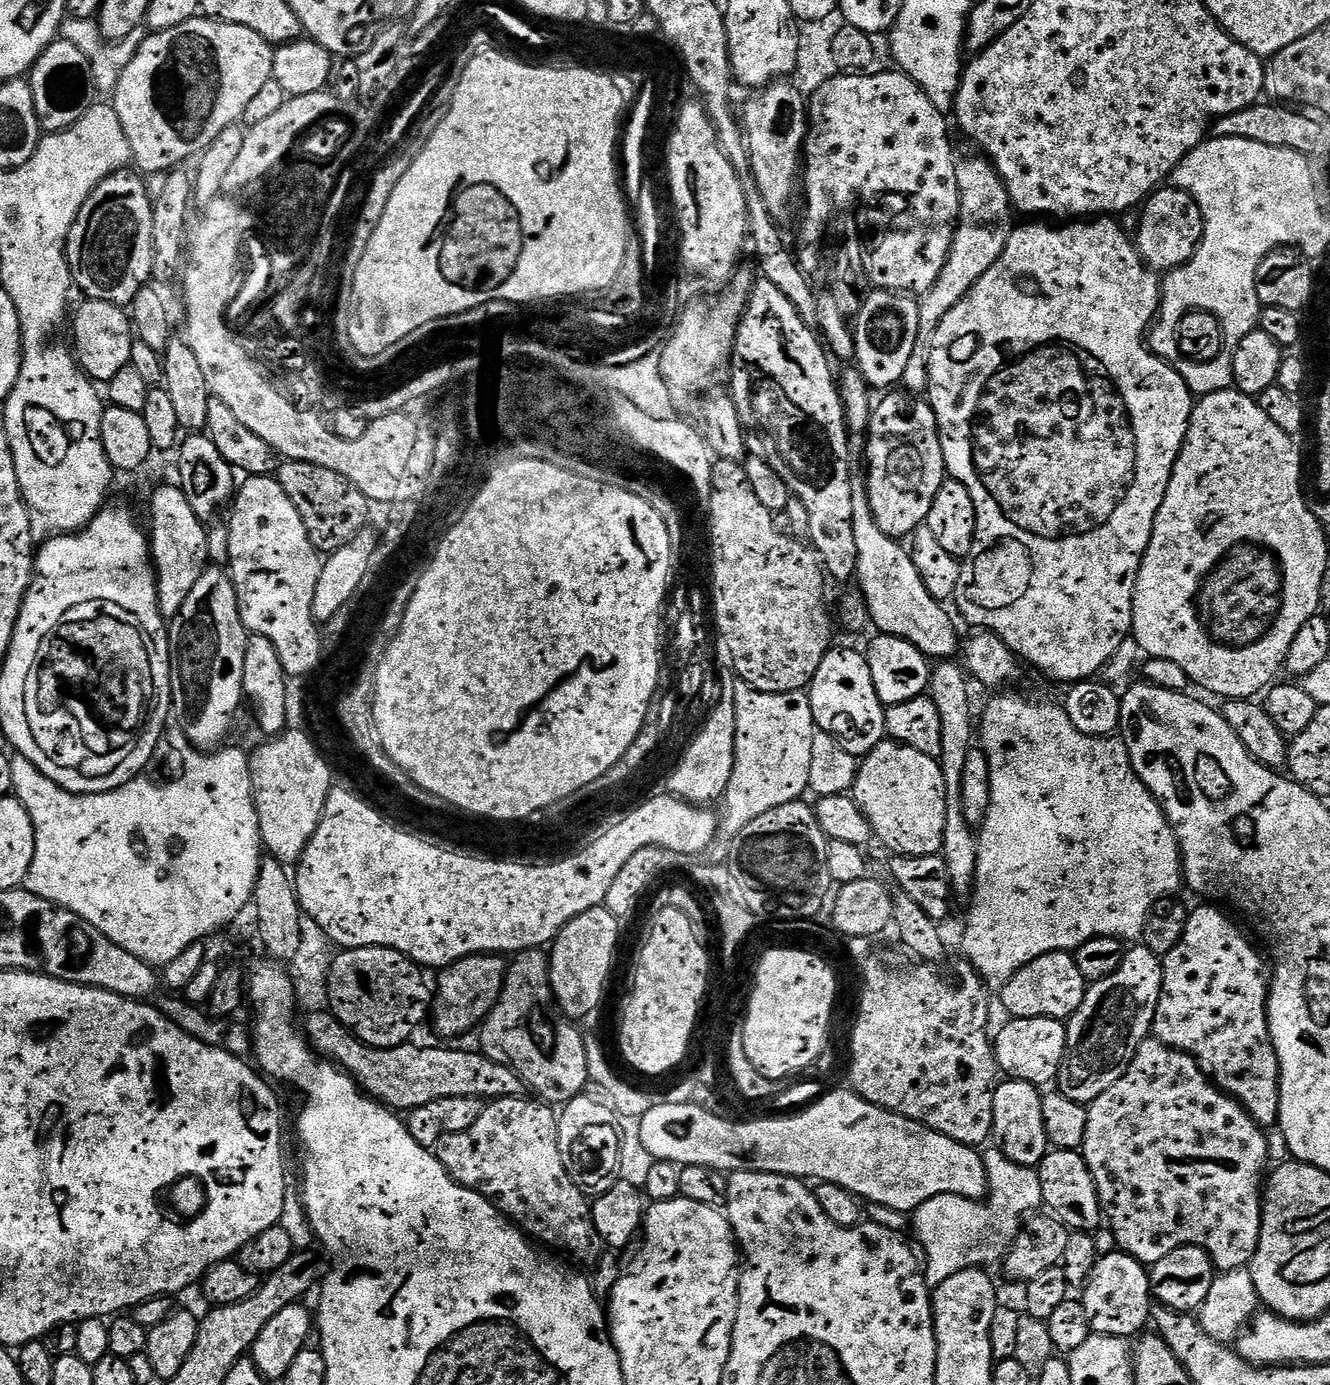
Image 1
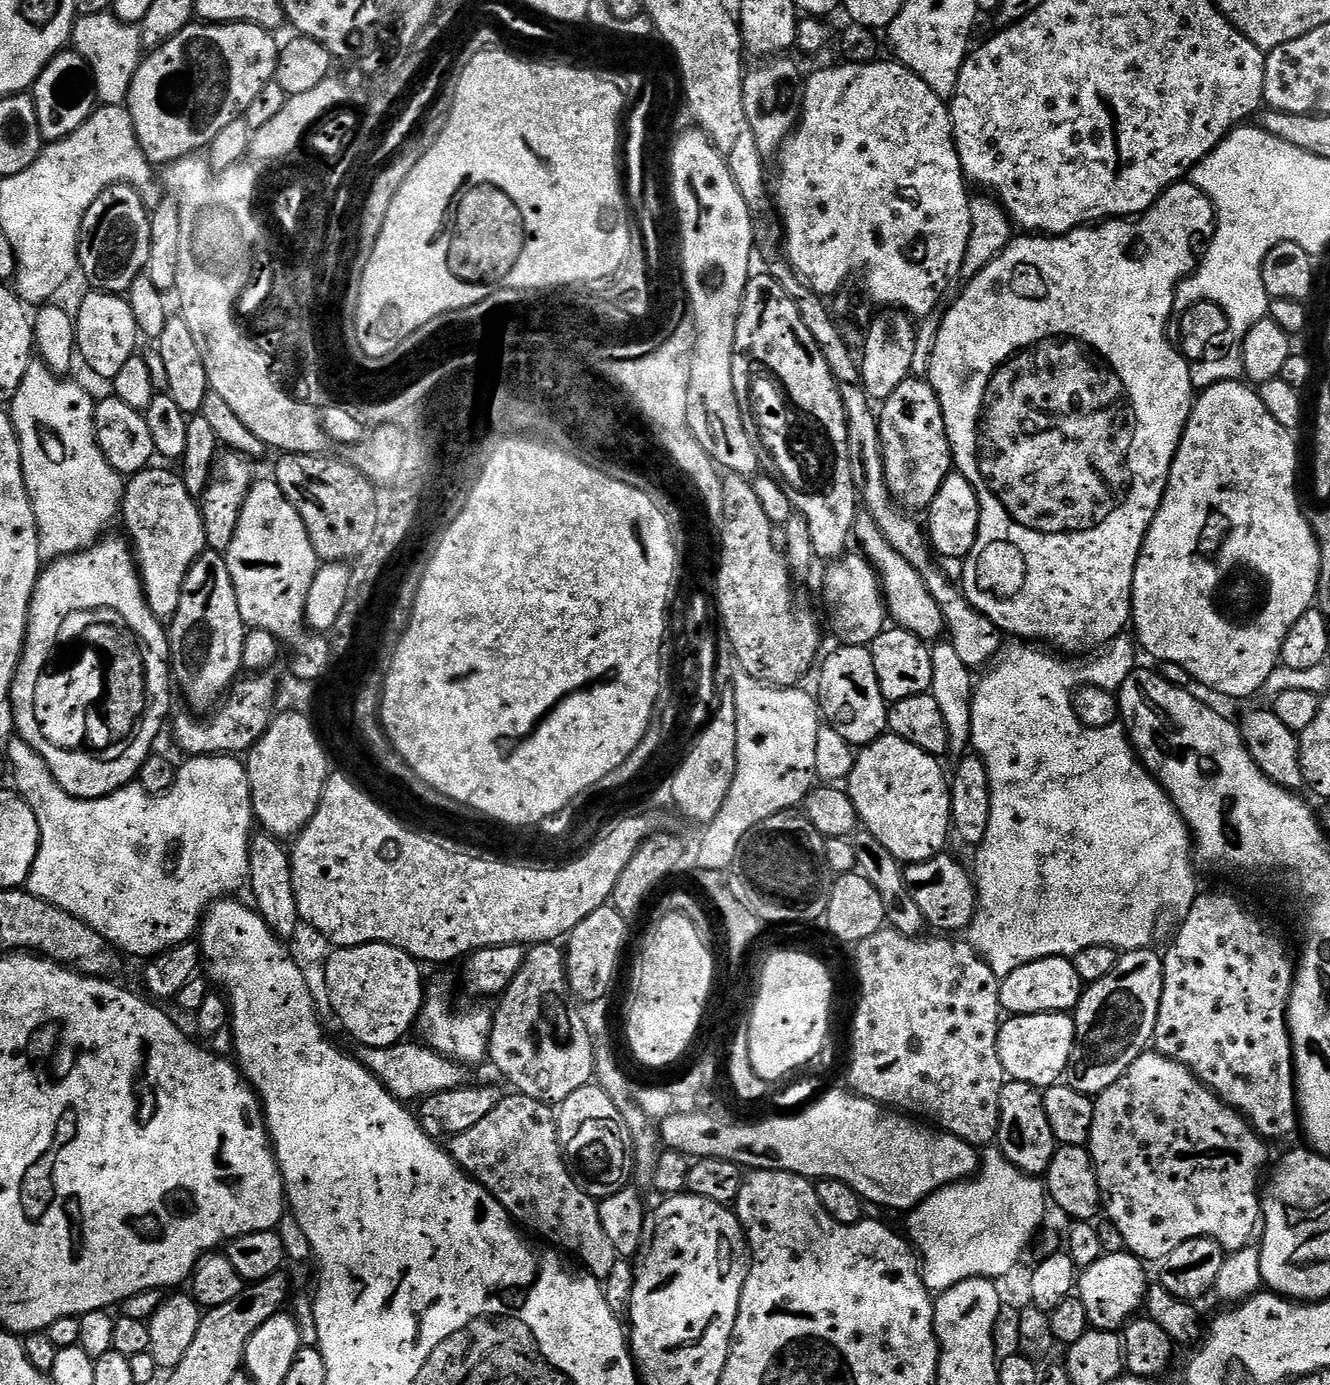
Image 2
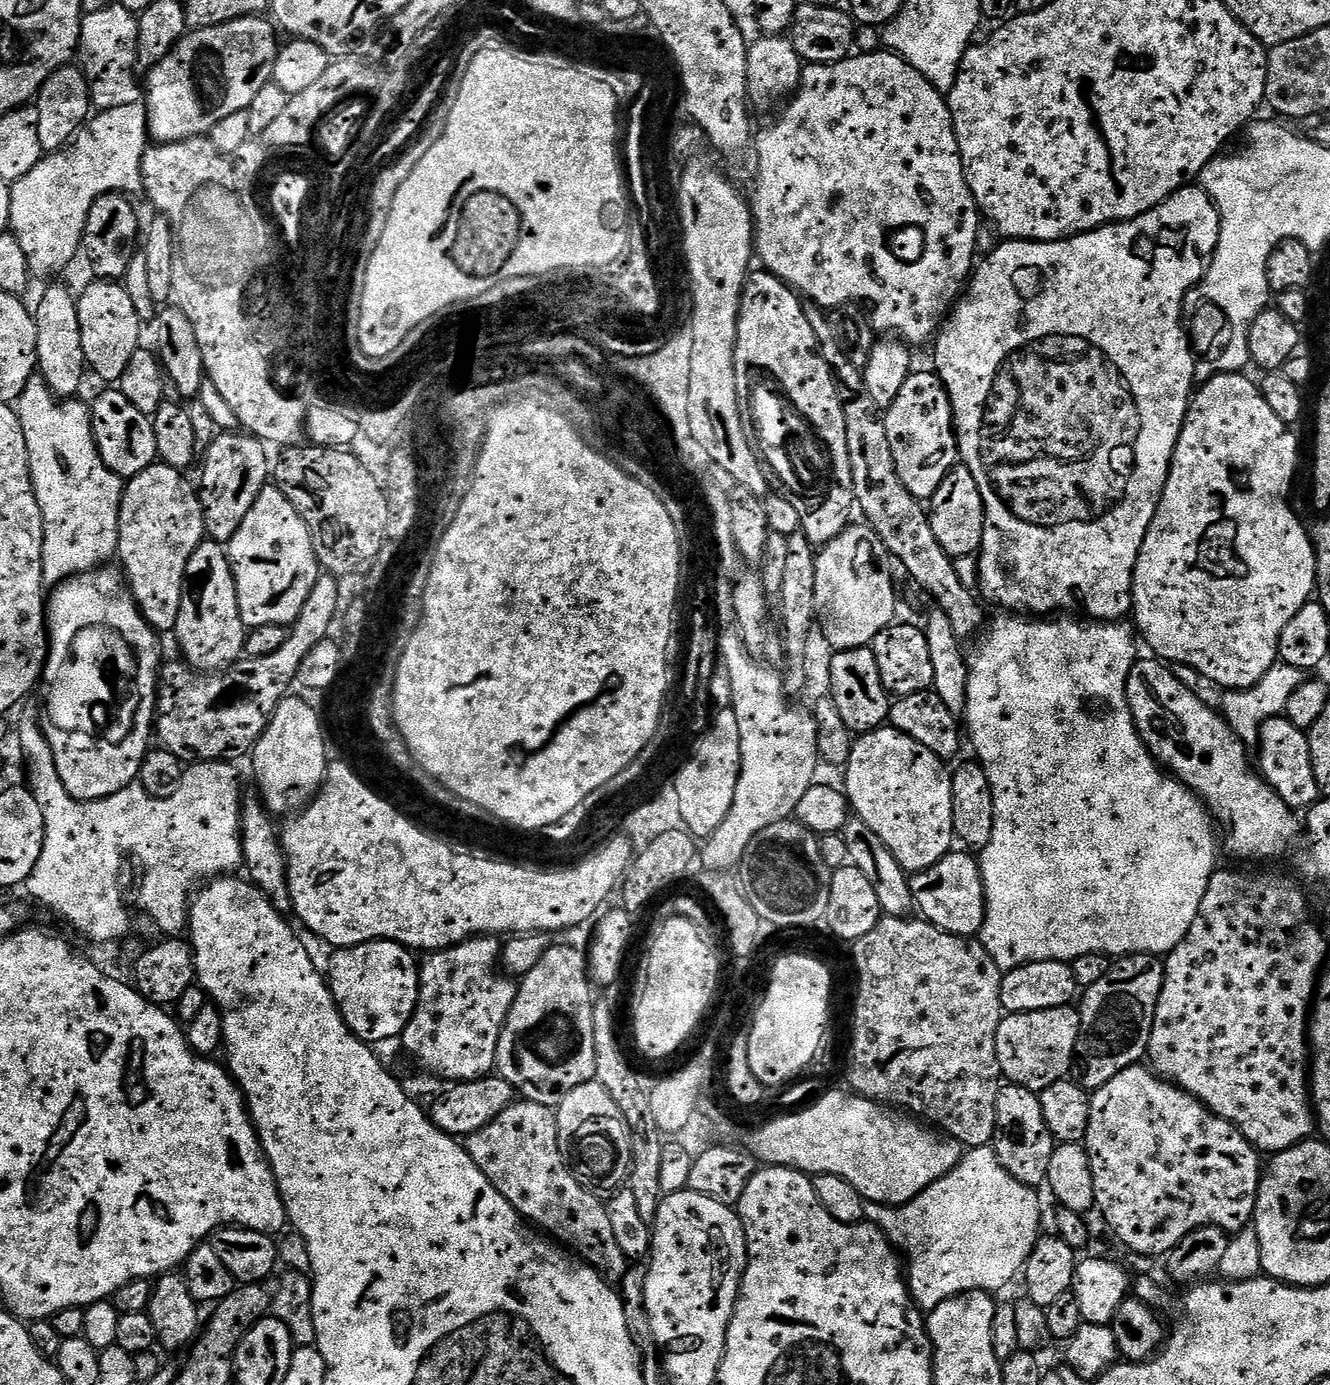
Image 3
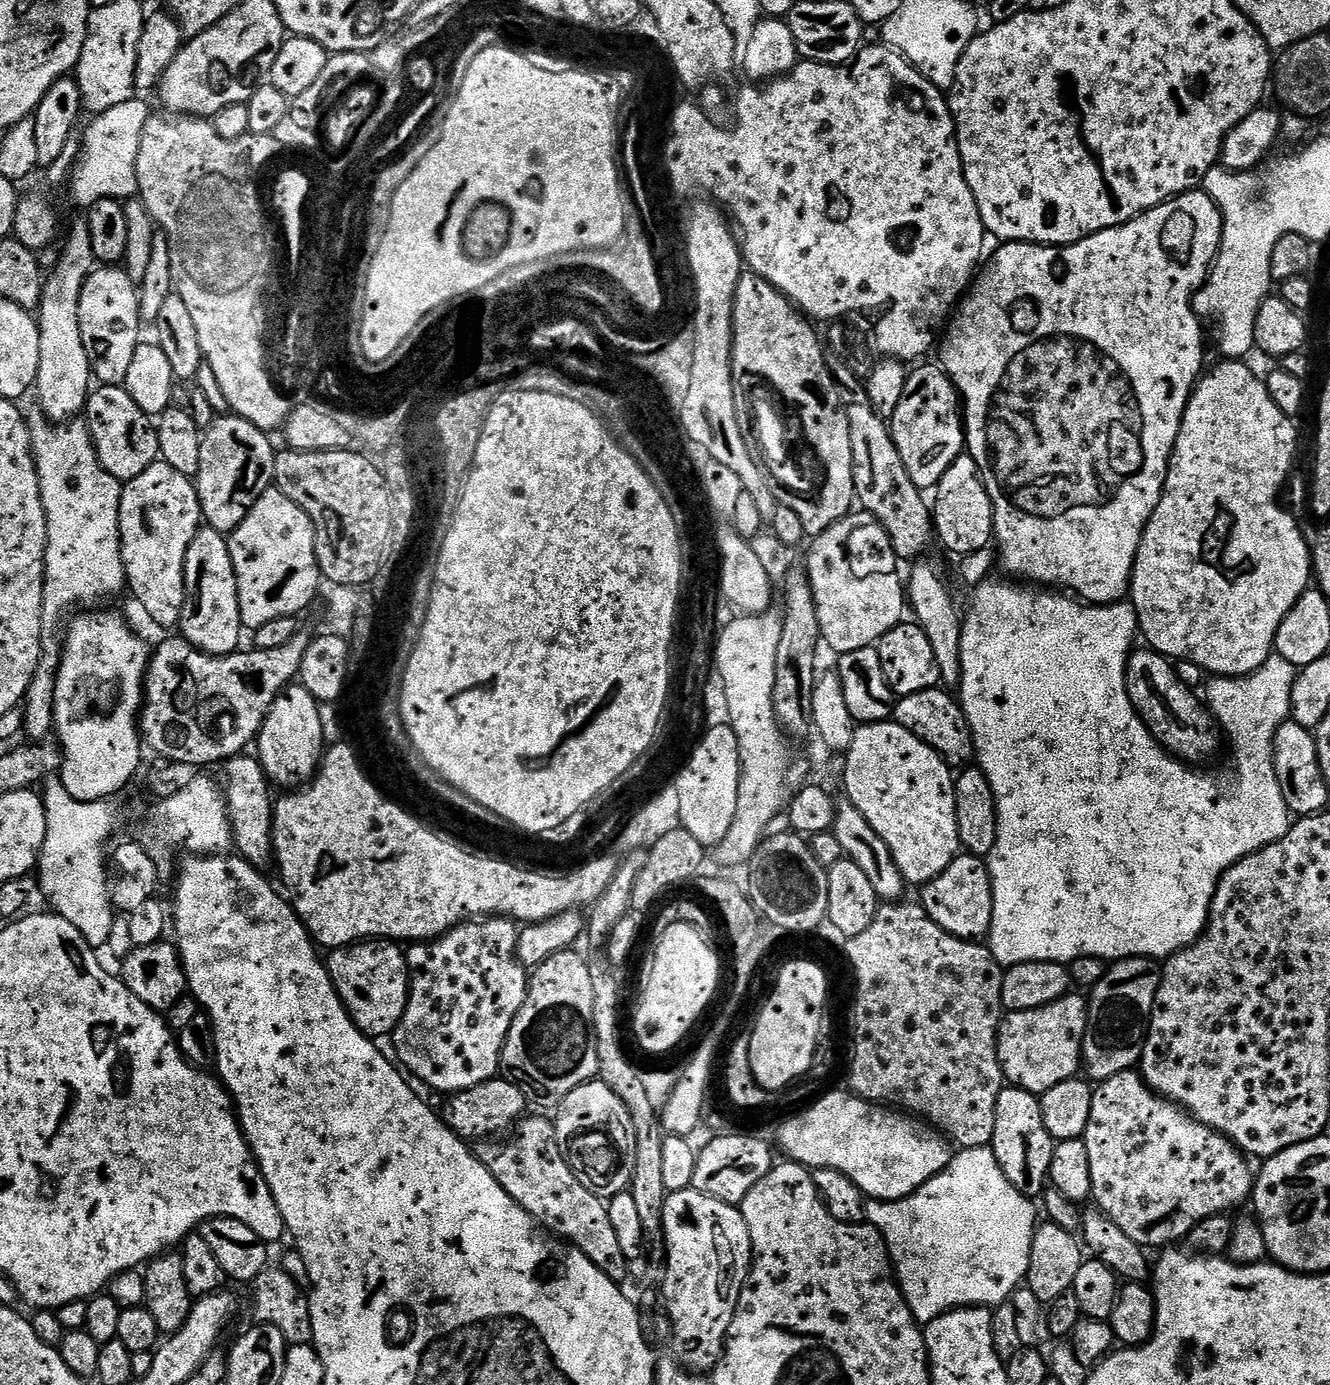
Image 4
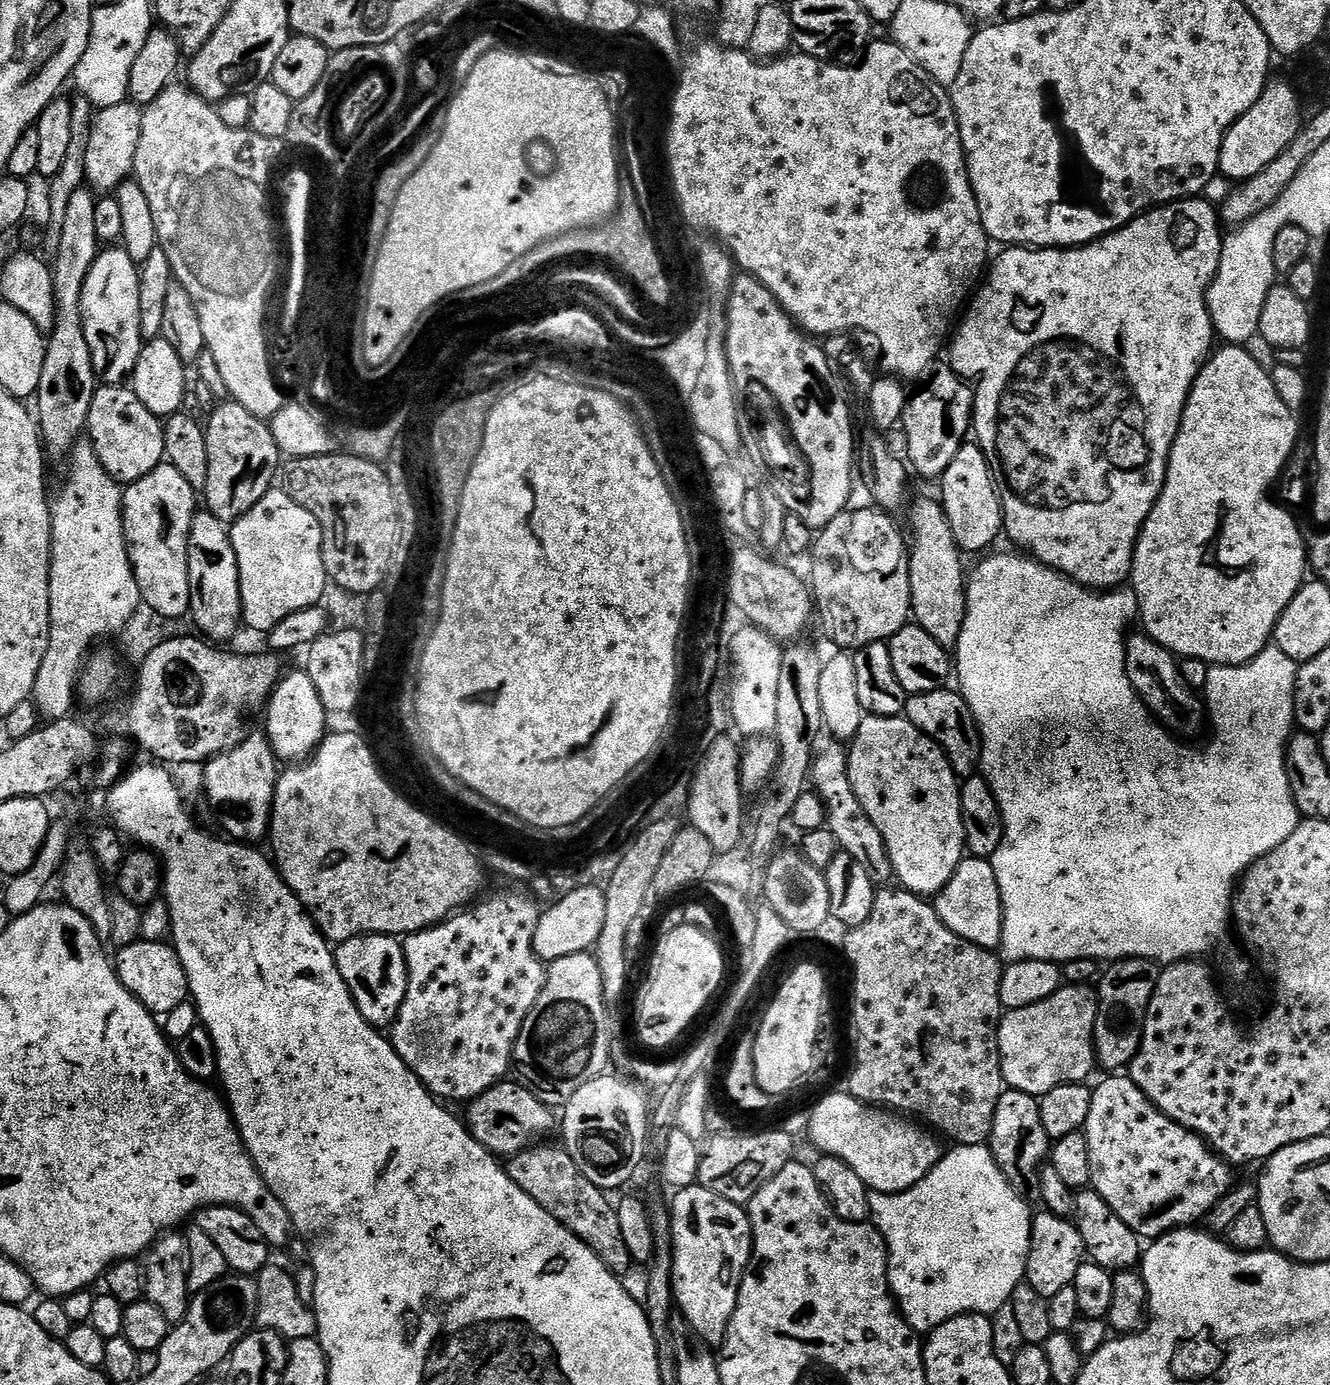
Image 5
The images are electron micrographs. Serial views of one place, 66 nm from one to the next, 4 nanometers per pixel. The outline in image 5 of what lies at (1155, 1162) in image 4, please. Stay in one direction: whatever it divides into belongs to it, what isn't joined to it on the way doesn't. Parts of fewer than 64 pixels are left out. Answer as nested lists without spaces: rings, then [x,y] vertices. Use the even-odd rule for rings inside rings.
[[[1112,1074],[1109,1076],[1112,1076],[1109,1080],[1104,1080],[1100,1085],[1095,1085],[1092,1088],[1090,1118],[1086,1118],[1082,1129],[1086,1142],[1090,1146],[1090,1178],[1092,1179],[1090,1188],[1100,1195],[1105,1200],[1107,1206],[1110,1206],[1110,1209],[1114,1210],[1115,1214],[1118,1214],[1122,1222],[1141,1238],[1165,1236],[1167,1232],[1172,1232],[1176,1228],[1186,1228],[1203,1221],[1207,1217],[1208,1211],[1233,1187],[1233,1169],[1209,1148],[1208,1141],[1204,1137],[1200,1136],[1197,1132],[1191,1132],[1182,1126],[1178,1126],[1178,1122],[1166,1118],[1166,1114],[1159,1112],[1146,1098],[1146,1094],[1142,1094],[1142,1090],[1138,1090],[1138,1086],[1132,1081],[1131,1075]]]

